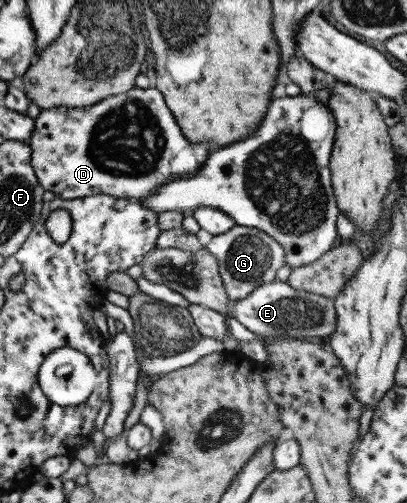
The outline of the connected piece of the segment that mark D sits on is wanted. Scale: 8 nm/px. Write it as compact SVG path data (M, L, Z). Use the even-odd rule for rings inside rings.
M153 86L132 87L122 95L105 97L85 108L58 106L41 110L33 119L33 129L26 142L30 147L30 165L43 190L62 200L92 195L108 195L117 199L138 201L158 186L172 180L187 178L203 166L209 151L198 142L188 142L169 109L162 94Z

